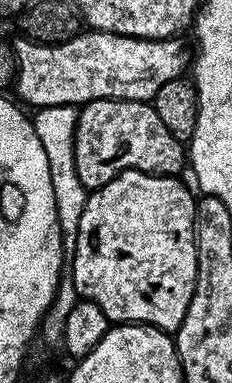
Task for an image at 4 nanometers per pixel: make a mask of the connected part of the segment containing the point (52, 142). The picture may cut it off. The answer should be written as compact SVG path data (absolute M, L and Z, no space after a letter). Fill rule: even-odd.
M59 105L49 109L36 109L34 113L36 134L42 142L42 151L46 151L46 163L50 163L50 187L54 187L54 207L58 211L60 239L68 251L76 248L78 223L82 223L82 211L86 211L89 194L89 190L84 188L82 179L78 179L78 171L74 167L77 112L77 106Z

